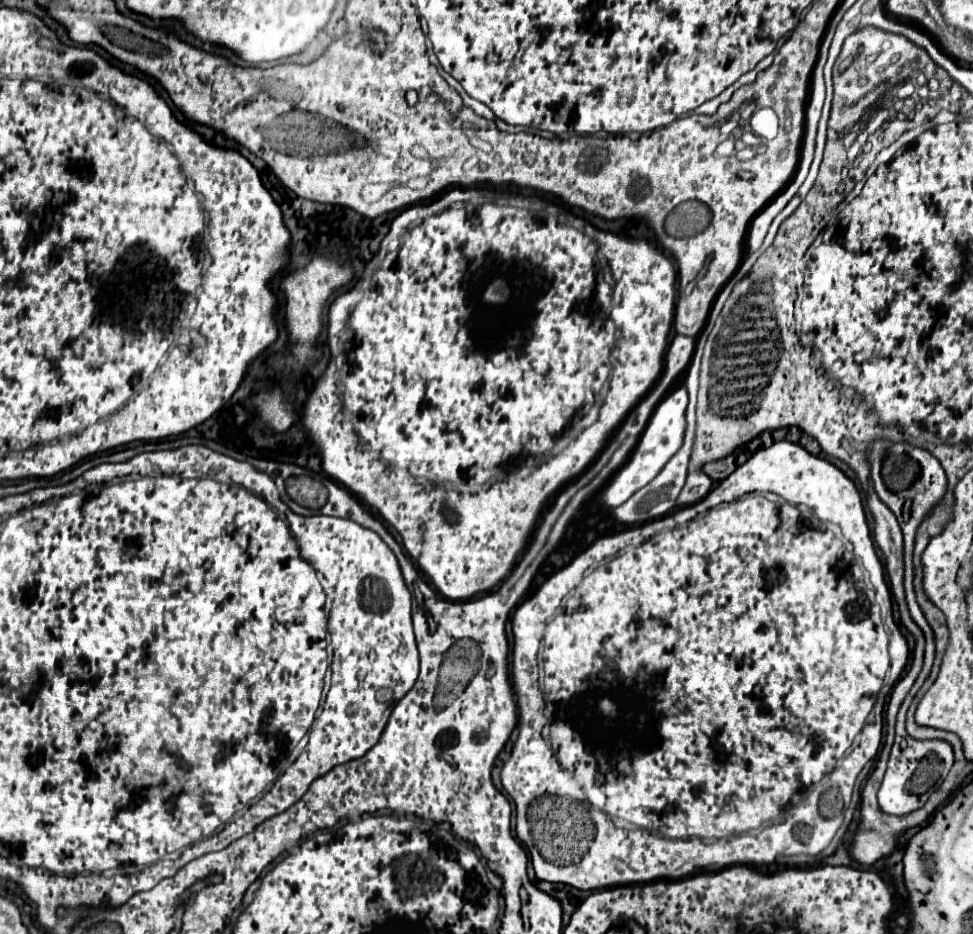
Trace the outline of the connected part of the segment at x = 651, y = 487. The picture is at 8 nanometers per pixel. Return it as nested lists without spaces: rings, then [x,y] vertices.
[[[689,404],[687,408],[687,420],[691,424],[689,432],[685,432],[685,444],[681,446],[681,450],[673,456],[673,460],[667,464],[665,472],[661,472],[661,476],[657,476],[657,480],[653,480],[653,484],[647,484],[645,488],[641,488],[641,492],[635,492],[625,504],[621,504],[619,508],[613,510],[613,516],[617,522],[621,524],[627,524],[627,526],[633,526],[633,524],[643,524],[647,520],[655,520],[655,518],[661,518],[663,514],[671,512],[675,506],[677,506],[677,498],[685,486],[685,480],[687,480],[687,466],[689,466],[689,458],[691,458],[691,452],[693,452],[693,444],[695,444],[695,410],[697,406]]]

